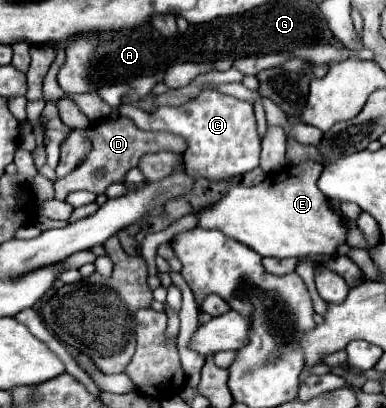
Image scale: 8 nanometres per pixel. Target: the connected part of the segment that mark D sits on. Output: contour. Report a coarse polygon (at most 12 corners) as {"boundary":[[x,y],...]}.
{"boundary":[[127,116],[91,124],[91,150],[55,198],[75,190],[103,194],[123,182],[141,156],[183,154],[181,136],[145,132]]}

